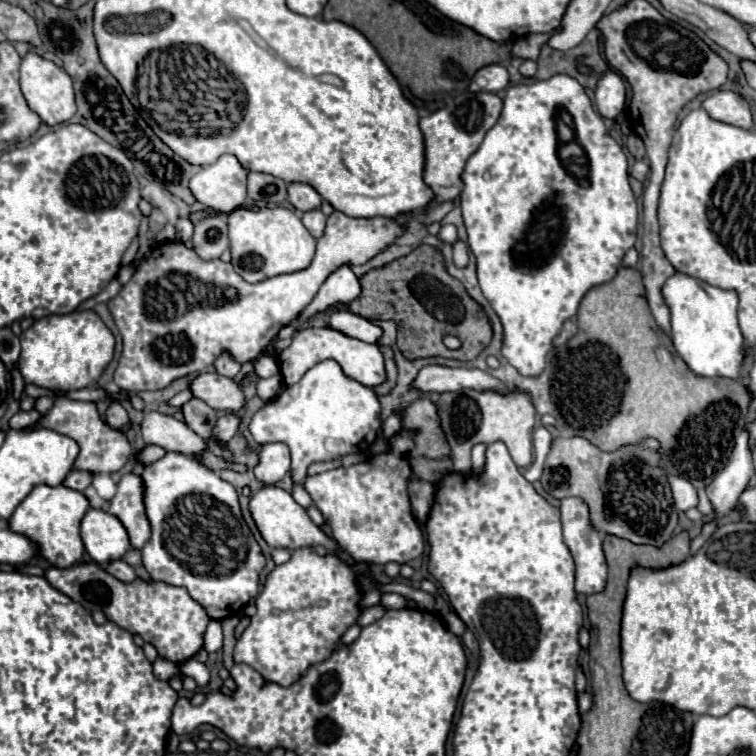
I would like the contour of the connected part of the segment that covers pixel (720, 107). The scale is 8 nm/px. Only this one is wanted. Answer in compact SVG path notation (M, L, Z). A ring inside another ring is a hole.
M718 90L702 100L704 110L718 122L726 122L744 130L752 130L752 114L746 100L730 90Z

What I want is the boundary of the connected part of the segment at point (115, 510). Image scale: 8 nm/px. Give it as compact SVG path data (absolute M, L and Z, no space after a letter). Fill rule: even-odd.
M124 474L118 482L118 492L110 500L108 508L108 512L124 524L134 550L140 550L150 538L150 524L142 498L142 478L136 474Z

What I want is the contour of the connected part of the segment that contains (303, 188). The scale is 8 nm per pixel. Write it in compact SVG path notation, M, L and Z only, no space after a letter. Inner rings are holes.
M288 184L288 200L296 210L314 210L320 208L322 196L308 184Z

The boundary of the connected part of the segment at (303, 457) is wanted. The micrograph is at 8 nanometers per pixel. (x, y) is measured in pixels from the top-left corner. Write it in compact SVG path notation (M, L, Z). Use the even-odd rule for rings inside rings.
M334 360L318 362L300 382L286 386L284 392L256 412L250 422L250 434L258 444L284 442L292 452L292 498L308 508L312 498L304 490L306 470L312 462L334 460L350 452L366 452L380 430L380 402L370 386L362 386L342 374Z

